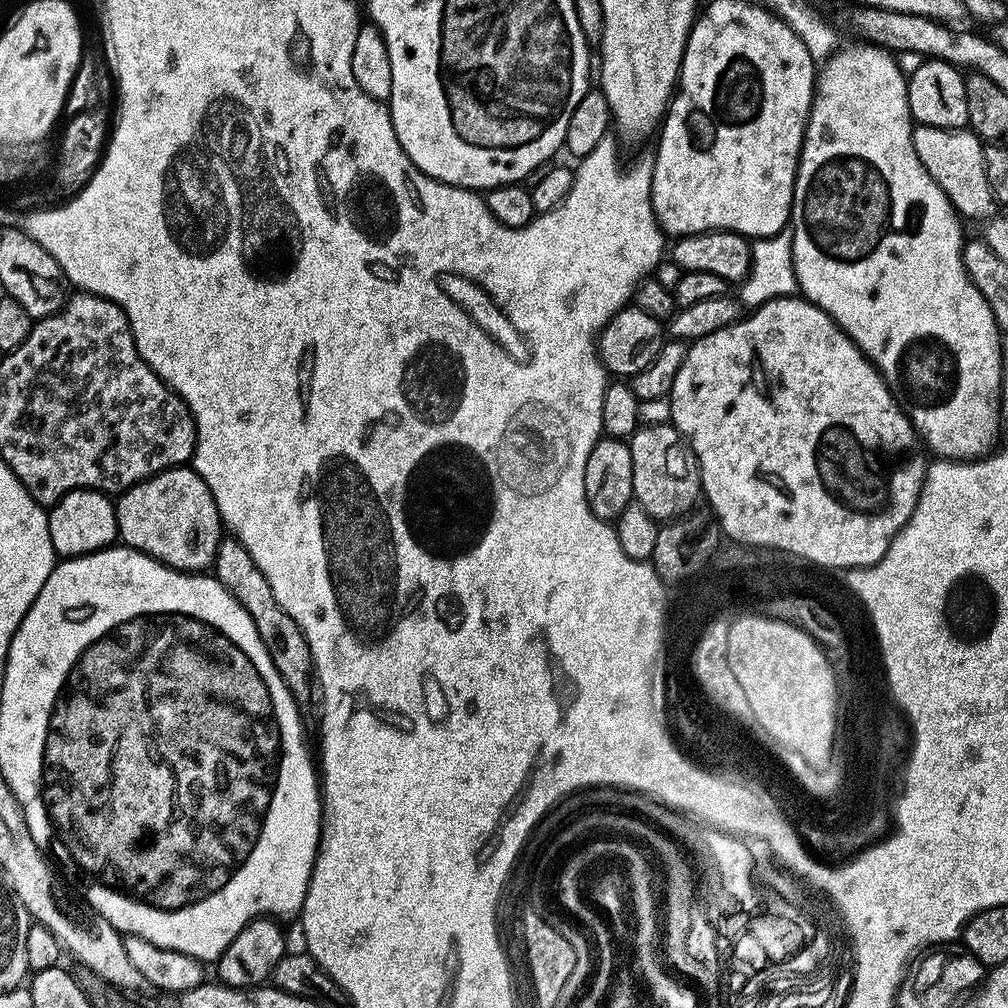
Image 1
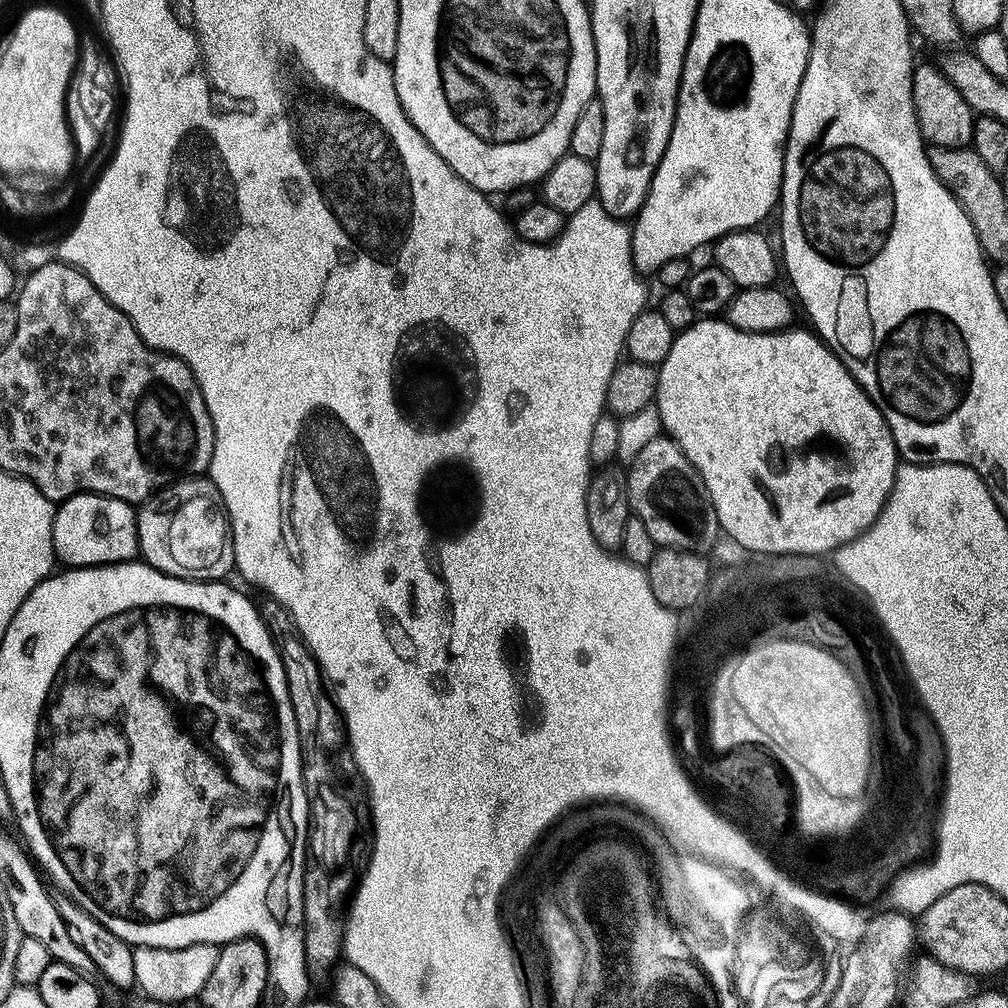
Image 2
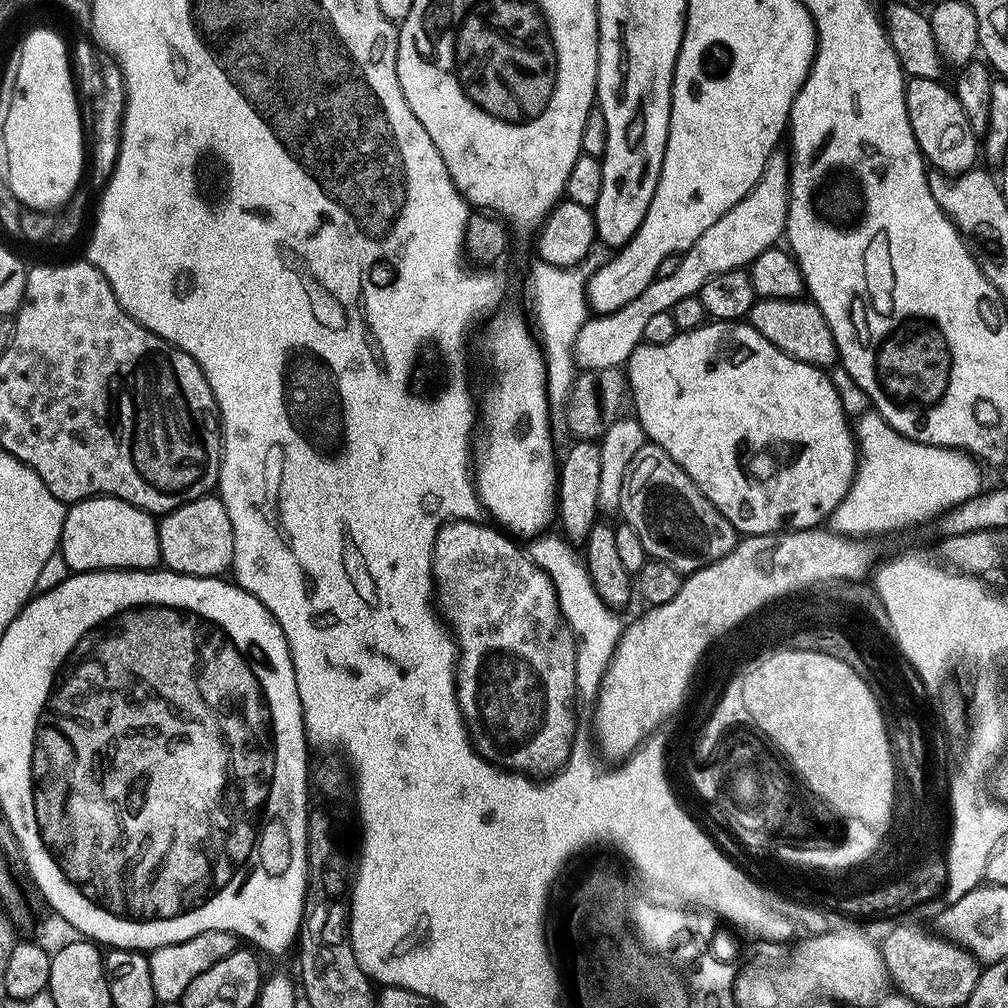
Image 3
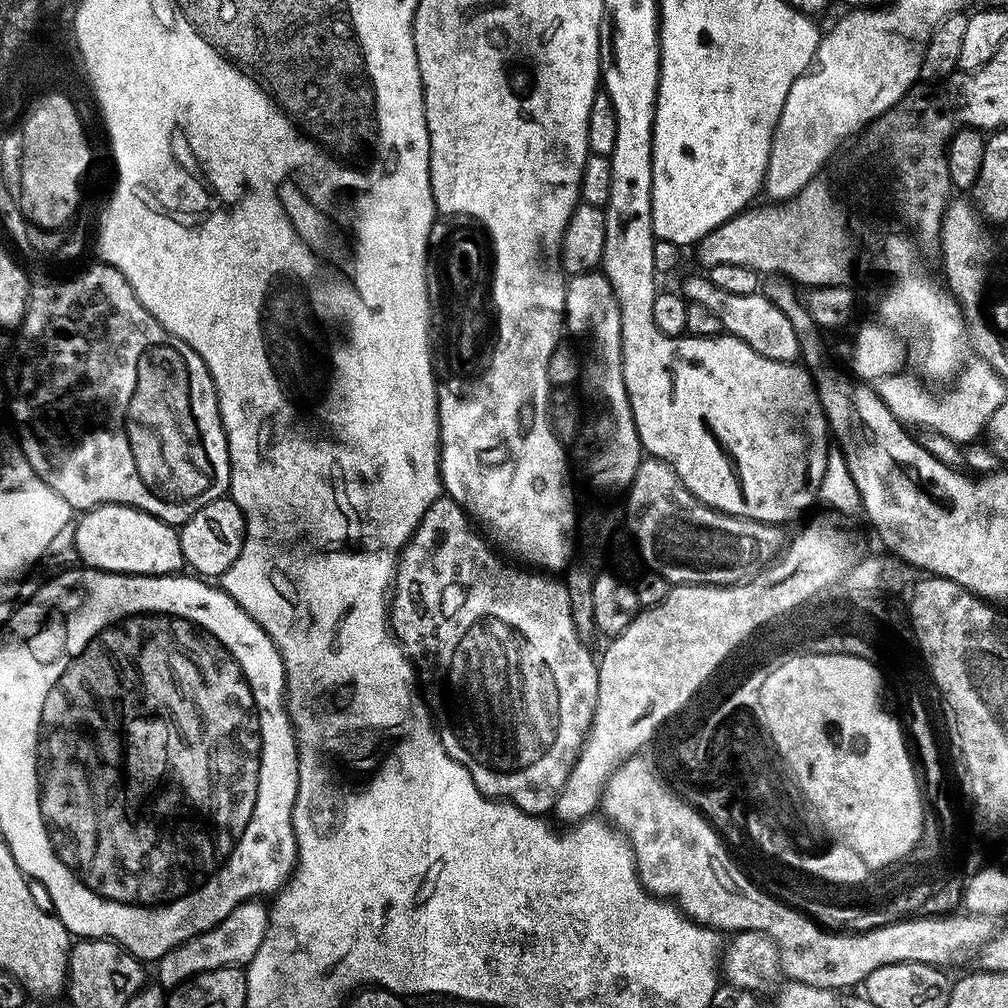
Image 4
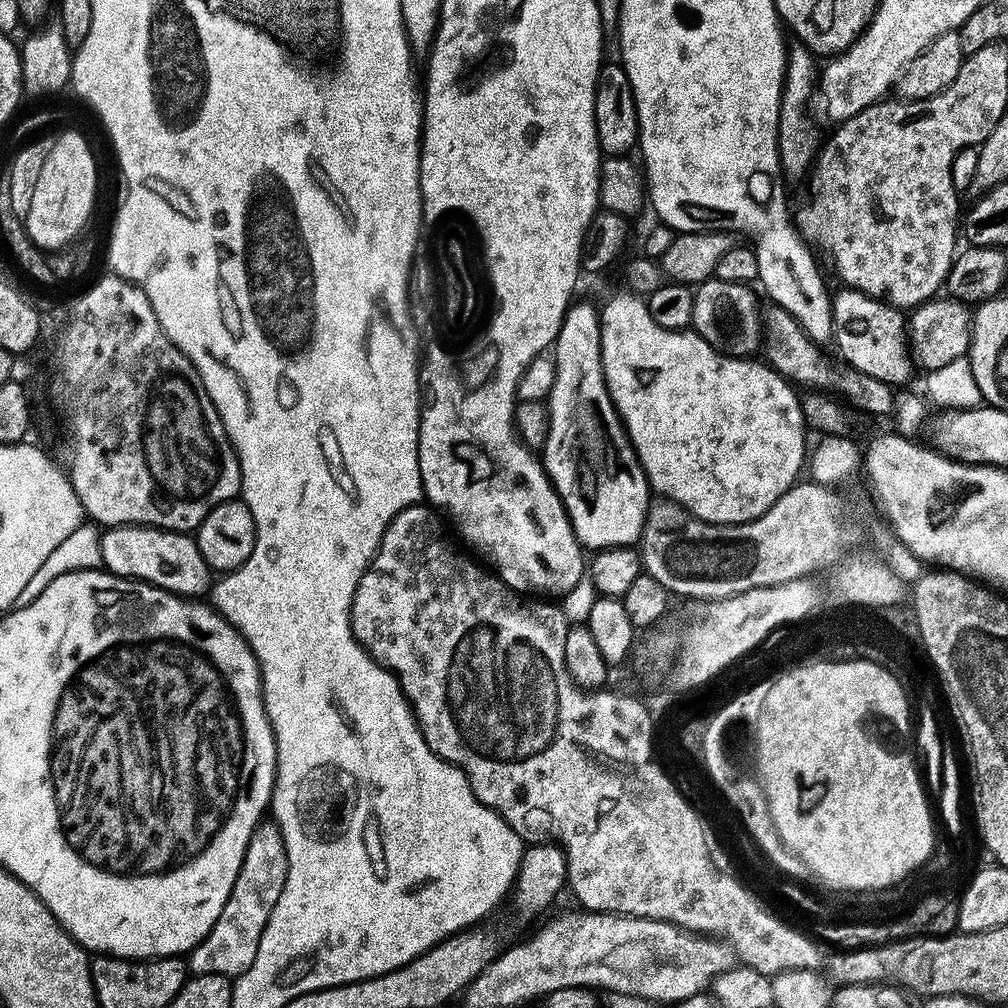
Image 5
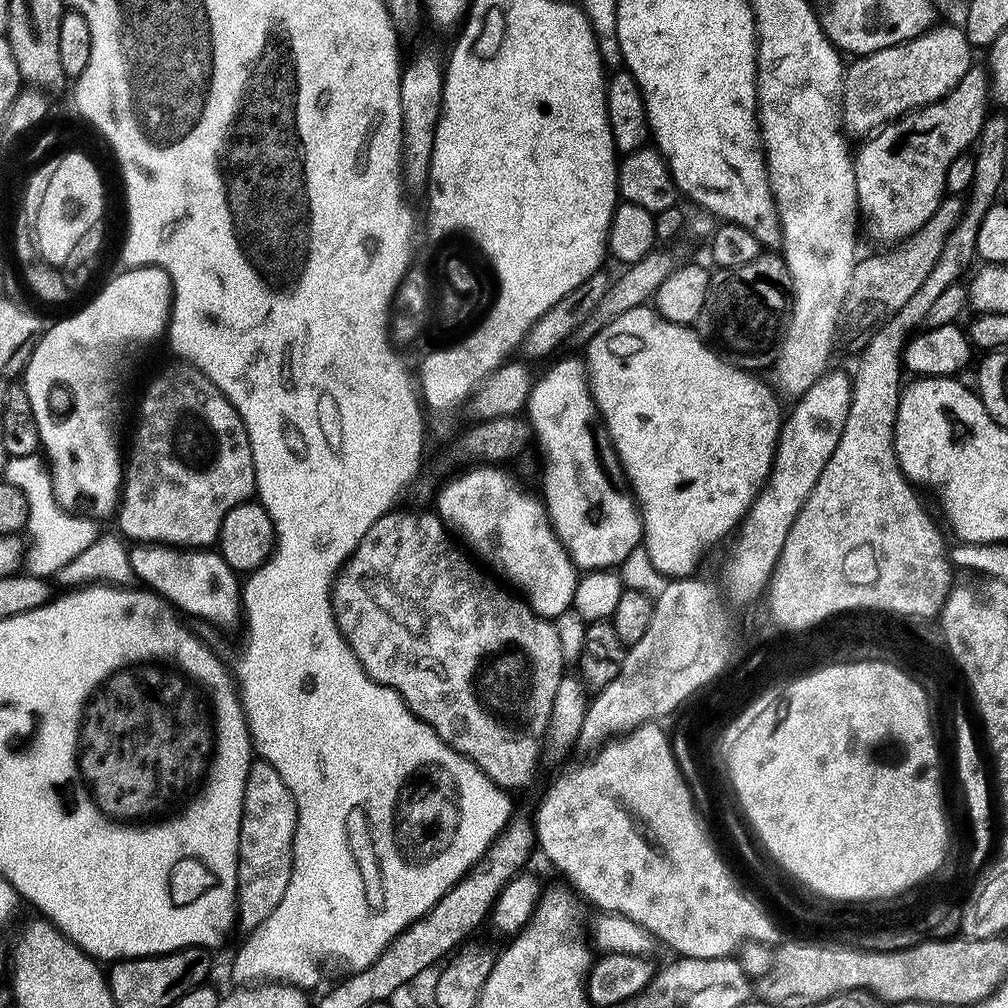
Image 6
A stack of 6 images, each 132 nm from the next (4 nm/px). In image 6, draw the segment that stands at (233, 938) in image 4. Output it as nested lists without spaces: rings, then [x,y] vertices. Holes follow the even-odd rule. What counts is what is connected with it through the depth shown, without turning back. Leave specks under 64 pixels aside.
[[[253,759],[242,802],[242,822],[240,823],[240,841],[238,842],[238,870],[236,871],[236,919],[239,927],[245,928],[245,933],[251,934],[270,918],[274,906],[282,902],[282,894],[286,894],[286,886],[290,886],[292,873],[292,843],[296,833],[298,810],[294,802],[294,794],[282,782],[282,774],[274,770],[267,760]]]

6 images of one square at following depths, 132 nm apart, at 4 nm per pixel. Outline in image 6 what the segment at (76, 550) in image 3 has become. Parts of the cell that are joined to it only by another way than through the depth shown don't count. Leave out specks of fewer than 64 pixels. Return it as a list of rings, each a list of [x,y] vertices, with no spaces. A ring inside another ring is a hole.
[[[142,544],[133,547],[128,556],[135,579],[156,595],[163,596],[172,608],[181,613],[189,612],[200,620],[209,620],[220,628],[228,628],[235,620],[237,623],[241,619],[242,584],[219,551]]]

